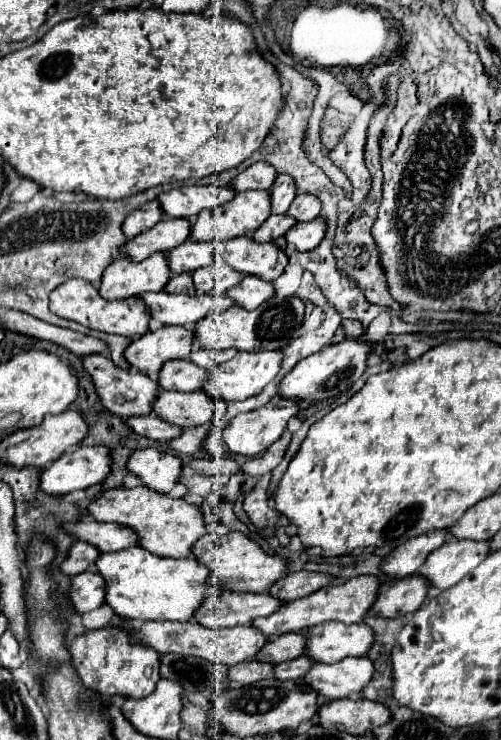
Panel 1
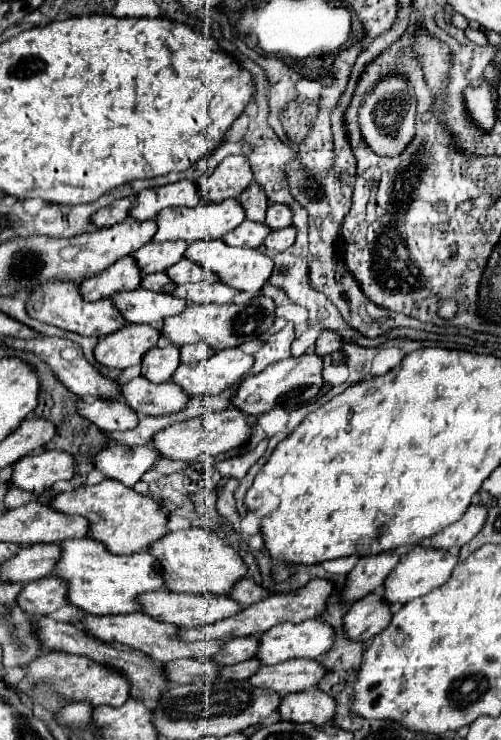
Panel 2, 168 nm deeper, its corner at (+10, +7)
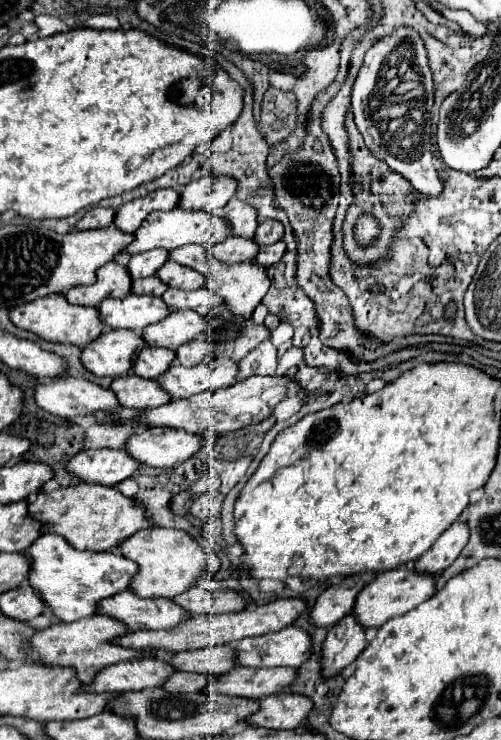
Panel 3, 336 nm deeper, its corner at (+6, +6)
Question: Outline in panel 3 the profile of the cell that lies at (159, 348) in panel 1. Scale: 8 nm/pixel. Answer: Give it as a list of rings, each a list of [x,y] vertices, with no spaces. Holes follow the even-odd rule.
[[[108,330],[92,340],[92,344],[84,346],[80,360],[94,376],[116,378],[132,368],[142,348],[144,340],[132,330]]]

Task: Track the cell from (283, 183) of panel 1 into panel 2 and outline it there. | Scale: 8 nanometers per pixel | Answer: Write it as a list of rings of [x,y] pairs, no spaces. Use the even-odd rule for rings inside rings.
[[[252,183],[244,189],[244,193],[240,195],[240,203],[246,209],[246,219],[264,221],[266,209],[268,209],[268,199],[264,199],[264,191],[260,191],[258,183]]]

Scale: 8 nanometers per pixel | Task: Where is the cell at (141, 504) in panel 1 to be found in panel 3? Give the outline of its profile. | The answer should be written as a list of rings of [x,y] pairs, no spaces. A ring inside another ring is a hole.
[[[88,482],[58,488],[50,494],[38,492],[36,498],[28,500],[28,516],[42,524],[42,532],[60,534],[74,548],[90,552],[112,550],[124,538],[130,538],[142,528],[148,528],[146,512],[142,508],[134,508],[132,500],[120,494],[118,488]]]

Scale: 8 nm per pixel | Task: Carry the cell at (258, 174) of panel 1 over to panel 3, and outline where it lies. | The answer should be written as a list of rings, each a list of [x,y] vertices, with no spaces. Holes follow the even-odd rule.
[[[208,176],[192,180],[180,192],[180,208],[220,212],[236,194],[236,180],[228,176]]]

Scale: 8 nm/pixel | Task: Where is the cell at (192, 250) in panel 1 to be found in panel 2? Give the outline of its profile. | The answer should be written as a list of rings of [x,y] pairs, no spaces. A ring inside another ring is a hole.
[[[164,241],[164,243],[148,243],[142,249],[134,253],[138,267],[144,275],[156,273],[156,271],[166,271],[168,267],[176,265],[182,257],[184,251],[188,249],[188,243],[180,241]]]

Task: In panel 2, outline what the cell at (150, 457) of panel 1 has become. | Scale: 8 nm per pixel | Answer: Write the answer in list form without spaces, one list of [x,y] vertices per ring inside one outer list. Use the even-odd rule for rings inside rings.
[[[110,445],[108,449],[100,451],[100,455],[96,455],[94,465],[106,477],[118,479],[126,487],[134,487],[142,479],[142,475],[156,465],[158,459],[160,453],[156,453],[152,445],[146,447]]]

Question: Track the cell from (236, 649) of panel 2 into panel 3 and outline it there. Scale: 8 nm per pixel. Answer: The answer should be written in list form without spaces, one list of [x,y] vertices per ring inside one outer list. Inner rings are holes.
[[[230,646],[186,650],[168,656],[166,662],[172,664],[172,668],[178,672],[194,672],[194,674],[208,674],[208,676],[218,676],[236,666],[234,652]]]

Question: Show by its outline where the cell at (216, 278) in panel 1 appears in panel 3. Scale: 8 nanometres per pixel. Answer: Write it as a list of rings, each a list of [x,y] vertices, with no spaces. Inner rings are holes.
[[[168,260],[158,272],[156,276],[160,280],[164,280],[164,284],[168,286],[176,286],[180,290],[198,290],[204,286],[204,276],[192,268],[186,268],[182,264],[174,264],[172,260]]]

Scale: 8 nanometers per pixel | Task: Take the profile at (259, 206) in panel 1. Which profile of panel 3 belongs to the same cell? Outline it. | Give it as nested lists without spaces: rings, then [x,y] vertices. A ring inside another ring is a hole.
[[[172,208],[168,212],[152,212],[148,216],[148,220],[144,220],[144,224],[140,224],[140,228],[134,232],[134,240],[124,248],[124,256],[134,256],[140,252],[148,252],[154,248],[164,248],[164,250],[174,250],[180,248],[184,244],[200,244],[200,246],[214,246],[218,242],[222,242],[224,238],[228,238],[230,228],[224,220],[220,220],[220,216],[212,216],[200,210],[188,212],[182,208]]]

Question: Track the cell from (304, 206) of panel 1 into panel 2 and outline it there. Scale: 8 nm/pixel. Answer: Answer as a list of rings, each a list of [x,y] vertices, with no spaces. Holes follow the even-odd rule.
[[[284,203],[270,205],[266,213],[266,225],[272,229],[284,229],[292,223],[292,209],[284,207]]]

